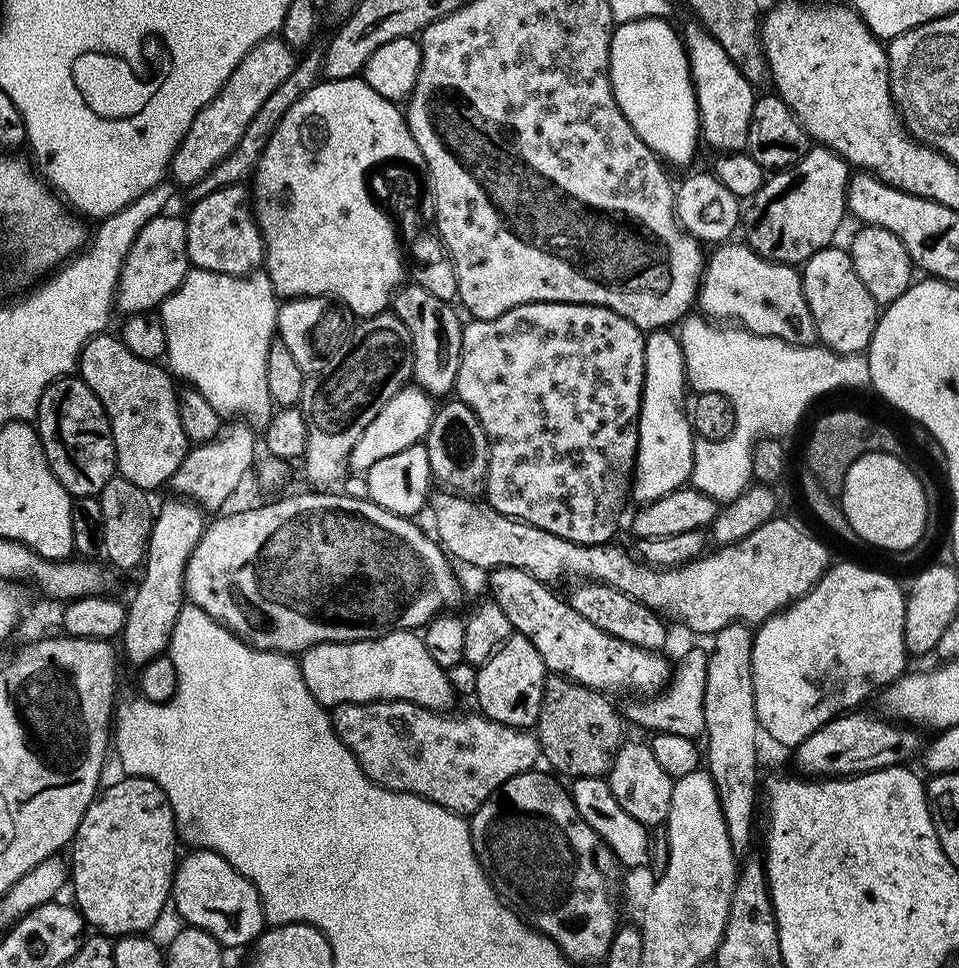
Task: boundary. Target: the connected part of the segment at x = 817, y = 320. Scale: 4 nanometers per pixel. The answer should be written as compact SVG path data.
M829 246L818 250L810 259L802 265L802 279L804 281L804 293L806 302L810 306L810 314L814 314L814 326L819 343L832 352L841 352L844 356L854 356L863 353L872 340L878 319L878 306L866 286L862 286L857 272L854 270L851 251L844 252L837 246Z

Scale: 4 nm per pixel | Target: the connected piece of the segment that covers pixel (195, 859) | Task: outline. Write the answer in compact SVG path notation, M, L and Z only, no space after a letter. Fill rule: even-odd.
M192 850L189 853L185 860L183 857L177 863L176 872L172 876L171 907L176 907L176 912L184 919L185 925L206 930L217 942L224 945L225 949L240 948L243 944L251 945L266 928L264 907L260 901L258 890L218 853L207 850Z

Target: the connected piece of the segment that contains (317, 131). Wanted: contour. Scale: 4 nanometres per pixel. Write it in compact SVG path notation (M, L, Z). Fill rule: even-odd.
M351 76L345 80L321 79L278 122L270 142L266 142L266 150L262 150L262 158L256 163L254 181L256 180L256 192L254 188L254 215L256 225L260 228L260 235L264 237L264 263L263 271L267 272L272 288L277 297L321 297L333 296L340 304L345 304L356 318L376 316L385 311L391 305L392 297L397 288L401 287L404 276L404 264L400 261L400 244L396 241L396 228L392 225L392 216L376 200L385 200L388 204L396 204L400 212L412 208L420 199L429 195L428 191L428 167L422 158L422 150L418 150L418 142L414 142L414 134L410 134L408 122L403 111L400 112L395 103L385 100L382 94L371 88L363 78ZM372 176L378 179L373 182L373 192L368 189L368 183Z

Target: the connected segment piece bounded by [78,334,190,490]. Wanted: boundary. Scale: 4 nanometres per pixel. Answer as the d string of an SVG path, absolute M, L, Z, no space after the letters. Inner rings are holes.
M101 334L86 342L80 352L78 375L86 382L86 386L90 386L90 390L94 390L98 402L102 402L106 410L116 447L116 470L119 476L145 490L163 489L174 470L182 466L190 447L186 430L182 430L182 418L178 414L180 397L177 385L172 385L173 377L159 363L138 358L138 354L130 354L119 335L108 335Z

